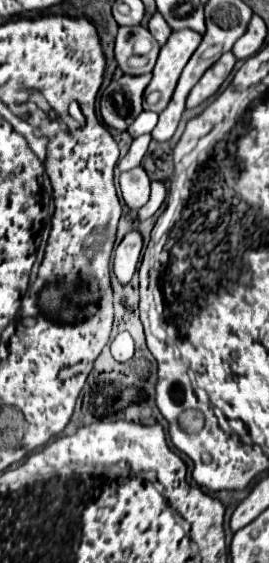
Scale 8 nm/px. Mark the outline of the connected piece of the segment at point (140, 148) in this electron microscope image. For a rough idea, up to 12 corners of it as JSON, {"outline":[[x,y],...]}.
{"outline":[[151,134],[135,138],[119,170],[139,166],[147,152]]}

